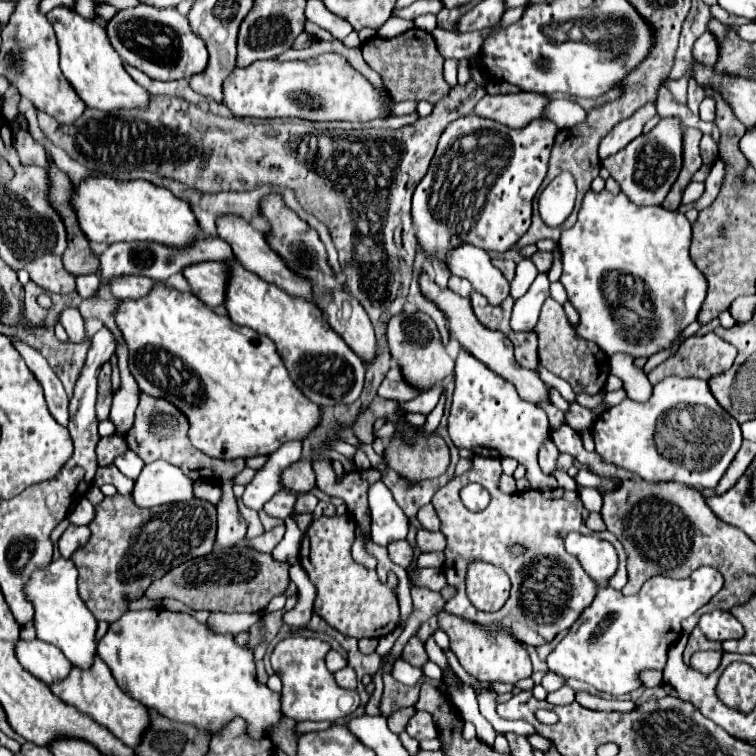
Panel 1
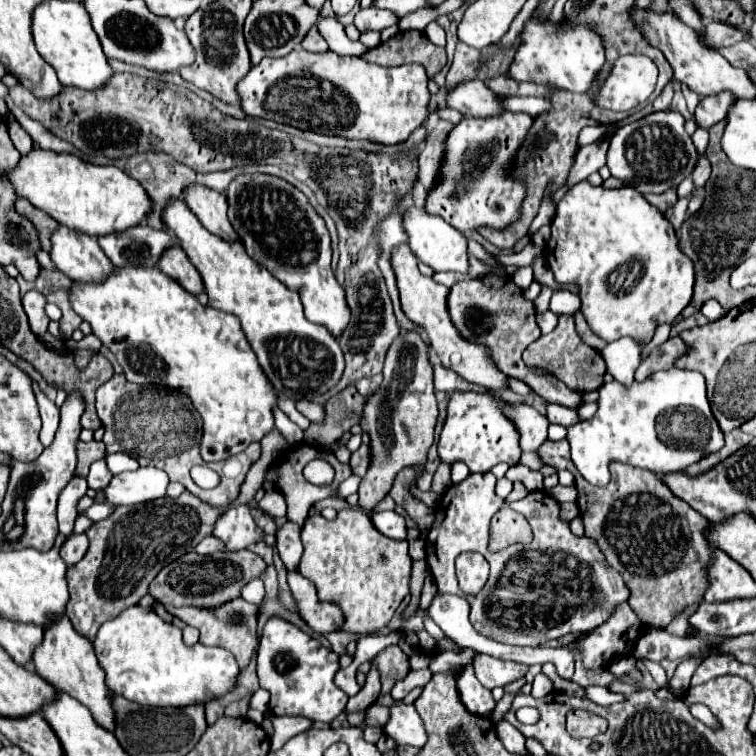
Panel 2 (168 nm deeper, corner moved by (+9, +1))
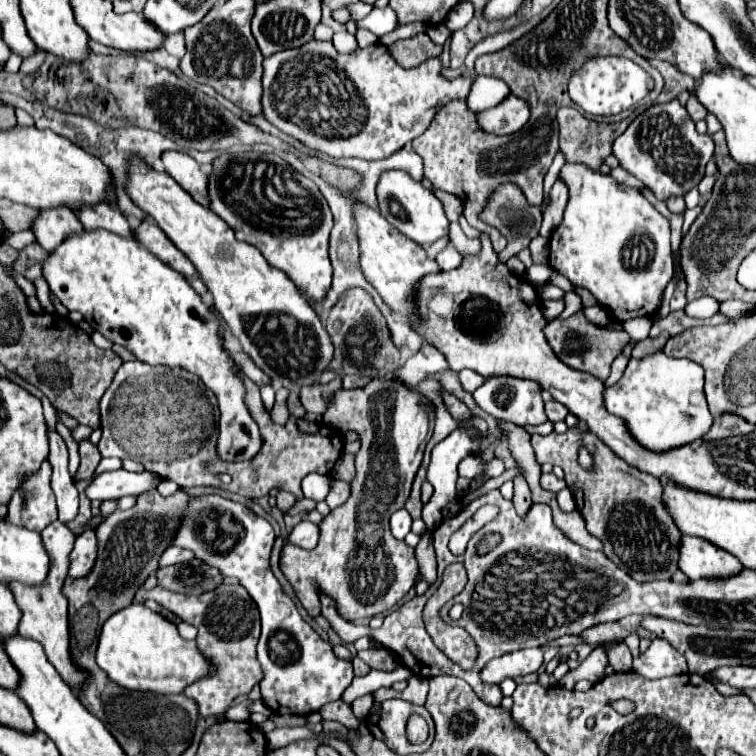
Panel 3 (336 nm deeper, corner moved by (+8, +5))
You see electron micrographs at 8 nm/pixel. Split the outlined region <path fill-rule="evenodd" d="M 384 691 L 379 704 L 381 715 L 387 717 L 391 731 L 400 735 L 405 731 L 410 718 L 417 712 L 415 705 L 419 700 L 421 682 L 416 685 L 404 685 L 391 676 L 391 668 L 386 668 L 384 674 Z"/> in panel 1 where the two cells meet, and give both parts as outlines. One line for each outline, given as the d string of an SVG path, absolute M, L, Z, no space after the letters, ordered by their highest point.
M386 668L384 674L384 691L379 704L381 715L388 717L393 712L401 710L402 708L415 707L417 700L419 700L419 689L421 682L416 685L404 685L397 682L391 676L391 668Z
M407 707L391 713L391 715L387 717L387 723L391 731L396 735L400 735L402 731L405 731L406 725L408 725L410 718L414 716L417 710L415 707Z

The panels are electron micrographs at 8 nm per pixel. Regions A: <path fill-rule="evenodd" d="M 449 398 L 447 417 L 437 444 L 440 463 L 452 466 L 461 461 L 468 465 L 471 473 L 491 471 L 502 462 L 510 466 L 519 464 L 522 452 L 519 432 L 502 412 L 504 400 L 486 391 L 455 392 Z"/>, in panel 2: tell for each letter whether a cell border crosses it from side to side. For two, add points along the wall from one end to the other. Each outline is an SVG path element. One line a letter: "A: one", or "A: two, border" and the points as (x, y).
A: one

